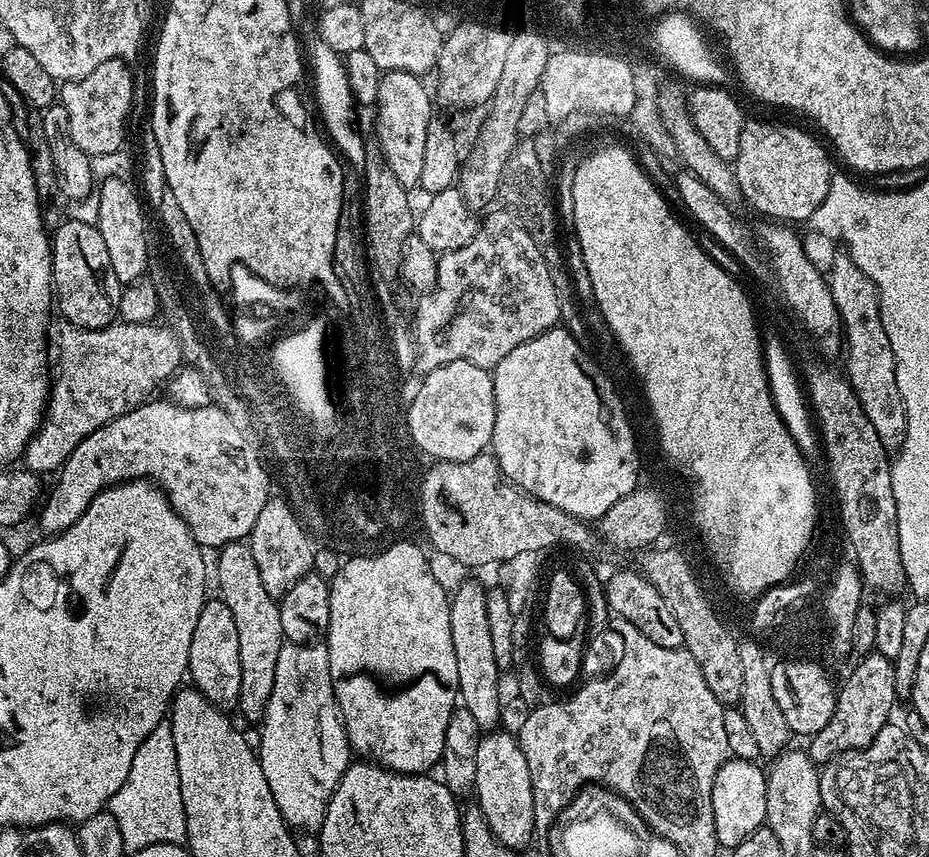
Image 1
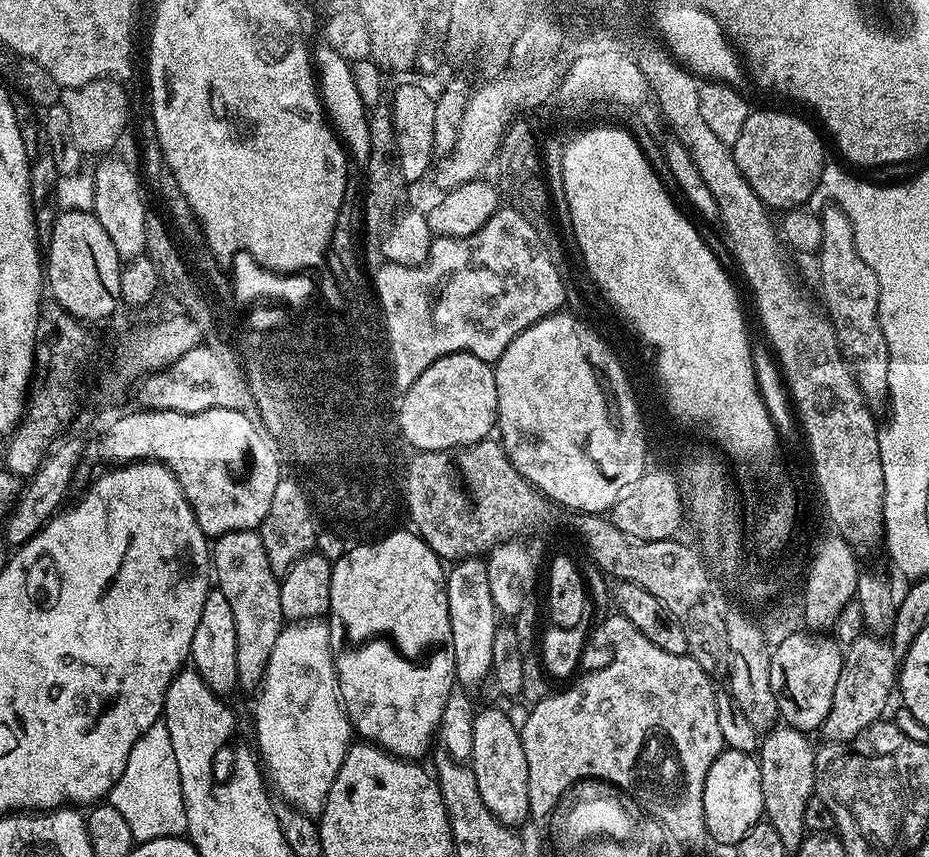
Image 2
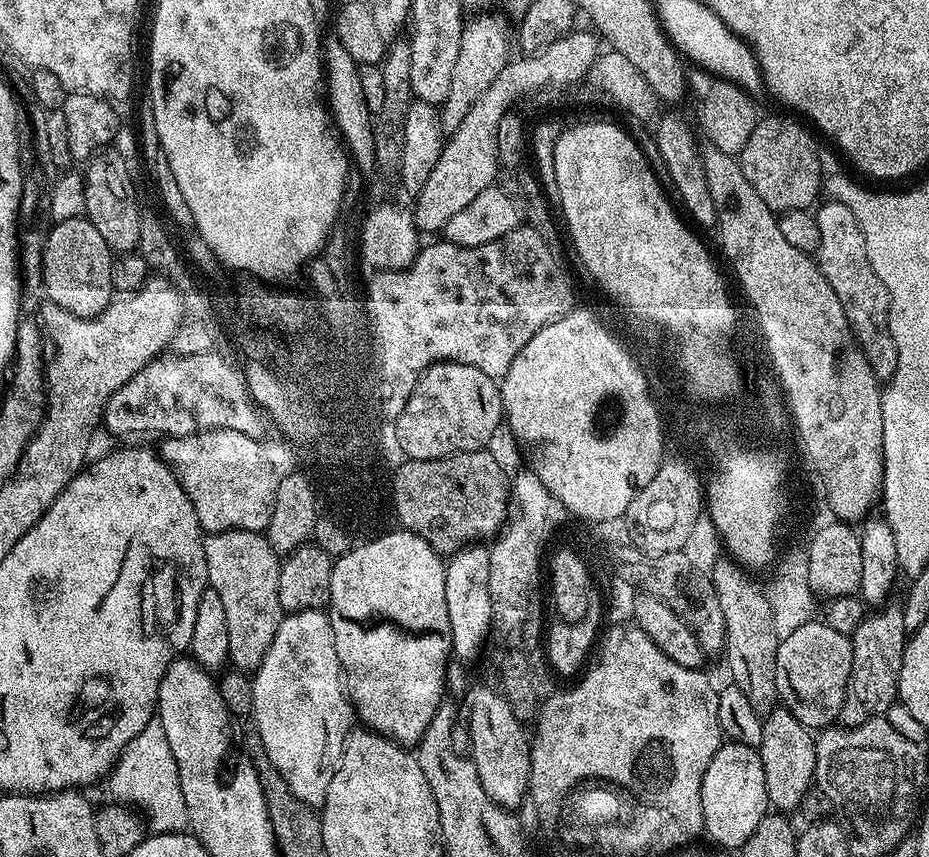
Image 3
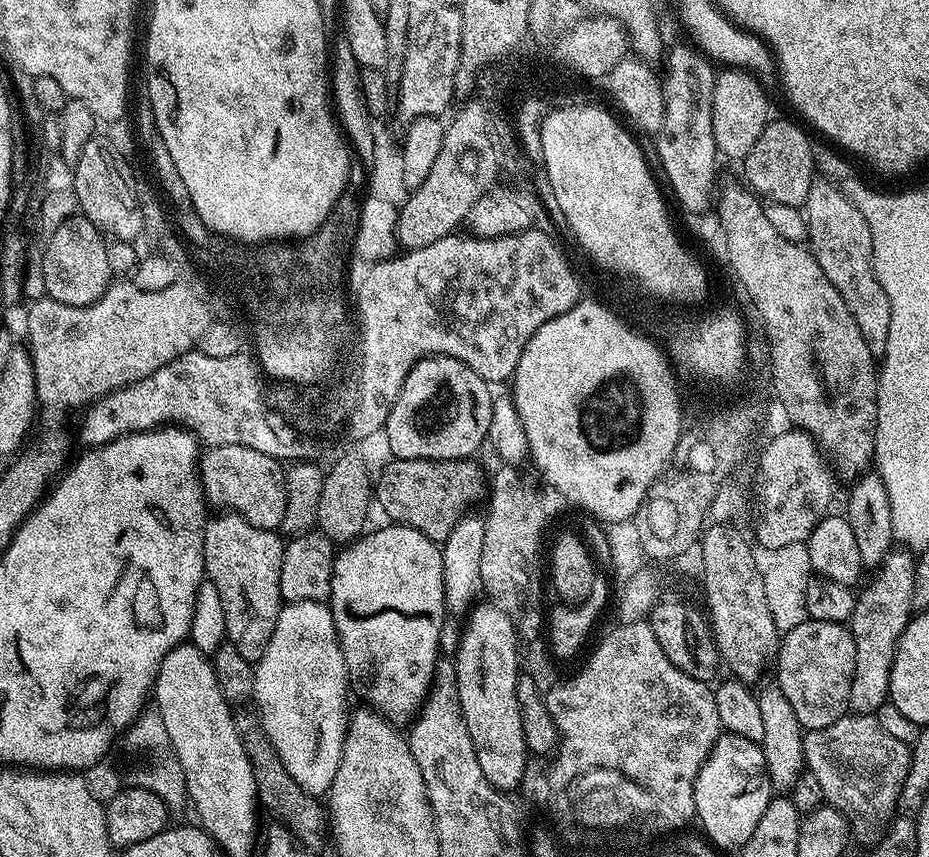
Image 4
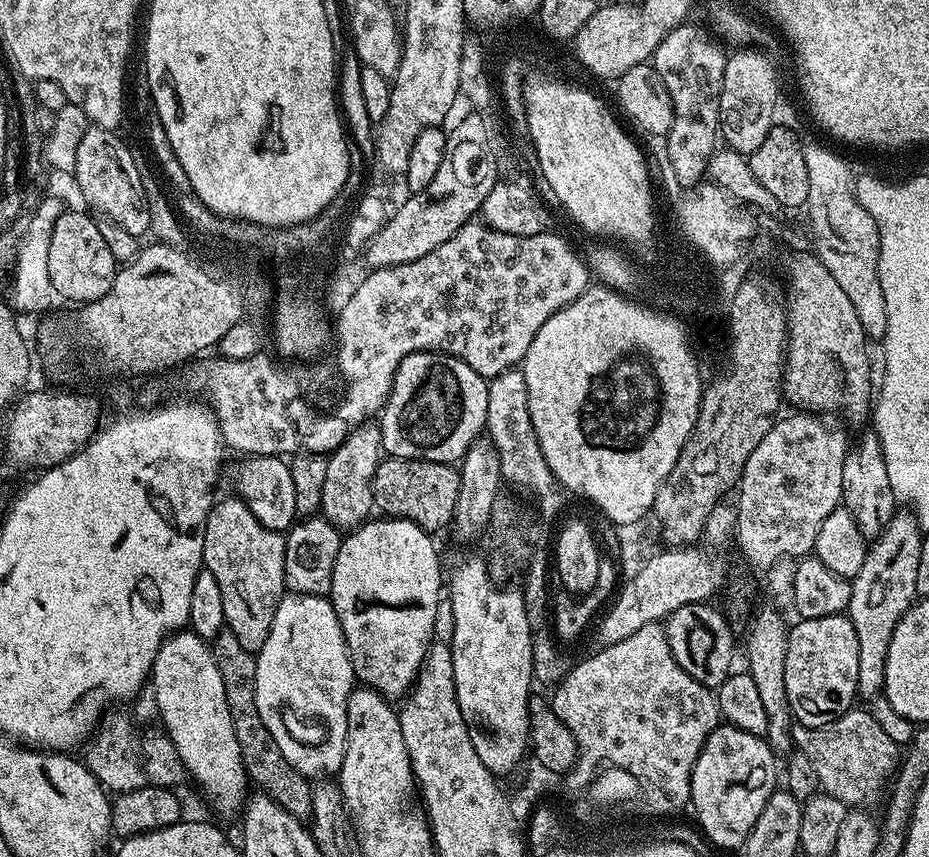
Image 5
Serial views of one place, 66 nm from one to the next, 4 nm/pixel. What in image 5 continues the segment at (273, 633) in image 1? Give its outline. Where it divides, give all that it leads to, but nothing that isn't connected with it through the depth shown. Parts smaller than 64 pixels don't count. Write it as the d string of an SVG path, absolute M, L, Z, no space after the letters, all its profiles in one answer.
M229 495L229 500L217 499L213 503L204 535L203 567L214 574L222 593L222 614L227 631L238 638L239 644L258 653L266 646L274 626L274 614L280 599L286 594L284 567L286 566L285 537L270 530L254 518L254 514L239 496Z

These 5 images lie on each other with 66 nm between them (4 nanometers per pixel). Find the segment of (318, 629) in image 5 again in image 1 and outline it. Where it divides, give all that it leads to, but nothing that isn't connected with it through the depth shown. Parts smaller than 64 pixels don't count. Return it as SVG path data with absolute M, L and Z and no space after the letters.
M284 643L278 654L278 666L274 666L274 690L270 690L268 704L264 707L262 727L264 729L260 732L260 748L258 744L260 765L282 818L289 829L315 833L322 826L330 798L350 763L348 735L344 732L344 721L340 719L330 678L327 643Z

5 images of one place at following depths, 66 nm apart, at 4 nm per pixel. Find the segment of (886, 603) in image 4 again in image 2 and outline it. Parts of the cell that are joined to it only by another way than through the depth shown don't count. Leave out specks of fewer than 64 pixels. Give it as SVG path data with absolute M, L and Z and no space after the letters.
M861 634L847 645L838 690L834 690L834 706L830 706L830 714L822 725L822 732L830 739L840 740L836 742L852 740L887 713L884 711L892 700L892 692L894 696L898 688L898 652L886 641L879 635Z

